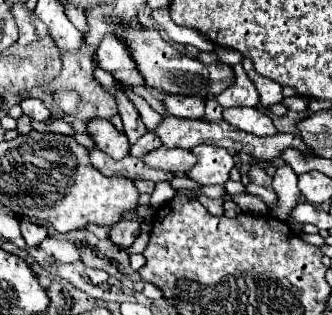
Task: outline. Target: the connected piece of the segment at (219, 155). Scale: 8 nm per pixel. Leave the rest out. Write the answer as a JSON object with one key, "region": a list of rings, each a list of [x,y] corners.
{"region":[[[199,145],[191,149],[197,157],[197,165],[187,173],[193,181],[201,185],[225,183],[233,167],[233,157],[227,149],[215,149],[211,145]]]}

